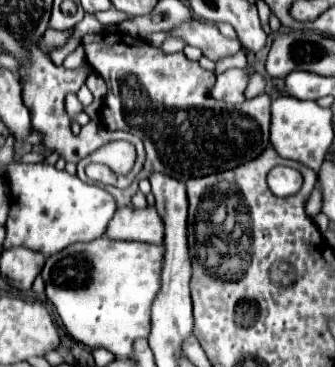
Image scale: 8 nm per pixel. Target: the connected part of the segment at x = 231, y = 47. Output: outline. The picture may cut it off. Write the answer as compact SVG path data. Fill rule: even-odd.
M194 20L192 24L182 24L180 28L174 28L170 32L170 36L184 38L190 46L200 48L202 54L212 62L218 62L220 58L226 58L226 56L234 56L242 48L238 40L224 38L220 34L220 30L216 28L216 24L204 22L204 20Z

